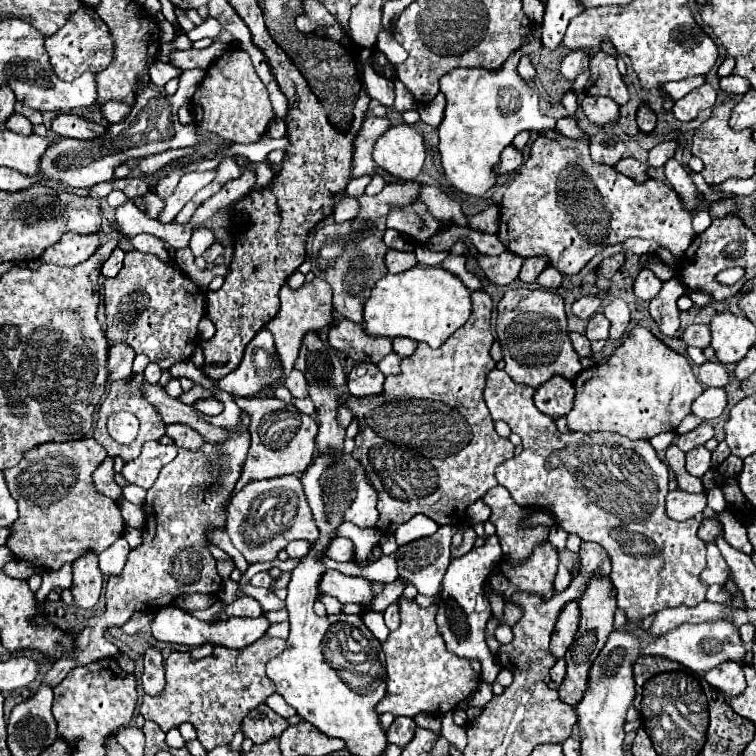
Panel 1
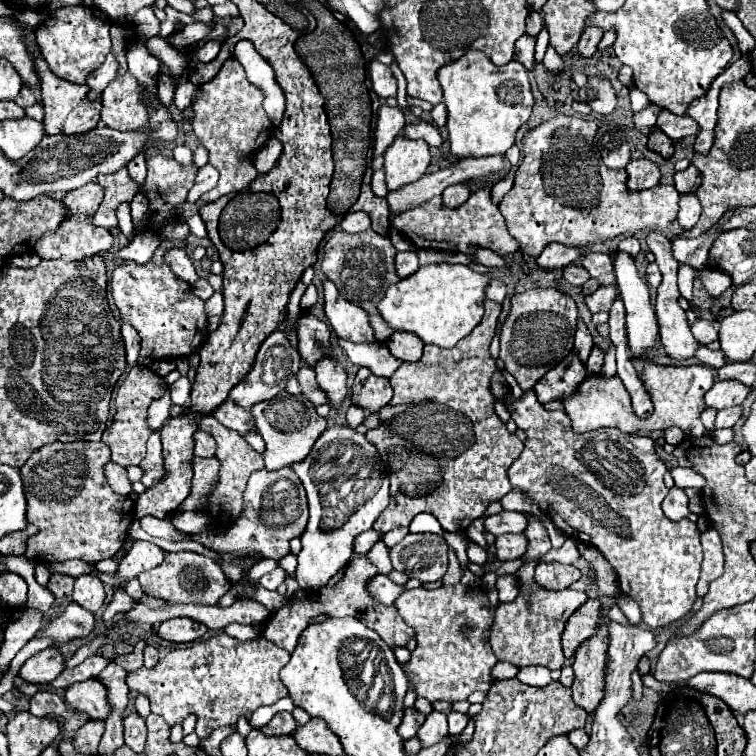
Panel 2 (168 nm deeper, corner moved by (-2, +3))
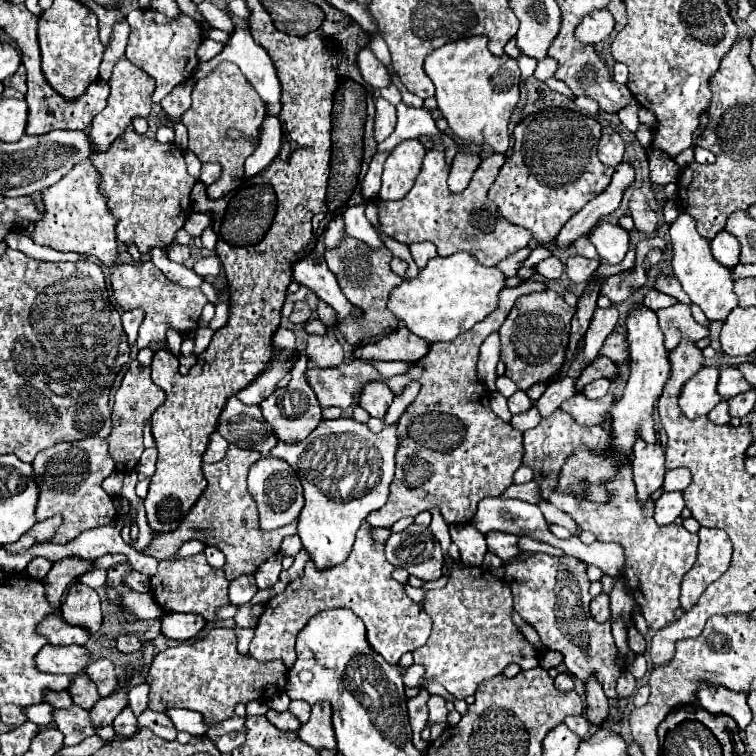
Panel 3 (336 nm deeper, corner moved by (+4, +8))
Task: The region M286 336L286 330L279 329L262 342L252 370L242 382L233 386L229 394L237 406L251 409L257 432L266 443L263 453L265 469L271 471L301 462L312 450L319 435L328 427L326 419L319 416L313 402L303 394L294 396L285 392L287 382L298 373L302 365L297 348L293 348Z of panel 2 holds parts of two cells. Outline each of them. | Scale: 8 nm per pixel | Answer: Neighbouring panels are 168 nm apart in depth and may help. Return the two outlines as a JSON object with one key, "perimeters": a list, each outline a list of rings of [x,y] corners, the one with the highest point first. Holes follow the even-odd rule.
{"perimeters":[[[[279,329],[262,342],[252,370],[242,382],[233,386],[233,390],[229,394],[229,397],[234,400],[237,406],[252,409],[254,405],[258,405],[260,402],[270,401],[270,398],[278,397],[279,394],[285,391],[290,378],[298,373],[302,365],[301,356],[297,348],[293,348],[286,336],[286,330]]],[[[284,391],[278,397],[270,398],[270,401],[254,405],[251,411],[257,432],[266,443],[263,453],[266,470],[281,470],[284,466],[291,467],[294,462],[301,462],[312,450],[319,435],[328,427],[326,419],[319,416],[316,405],[303,394],[294,396]]]]}

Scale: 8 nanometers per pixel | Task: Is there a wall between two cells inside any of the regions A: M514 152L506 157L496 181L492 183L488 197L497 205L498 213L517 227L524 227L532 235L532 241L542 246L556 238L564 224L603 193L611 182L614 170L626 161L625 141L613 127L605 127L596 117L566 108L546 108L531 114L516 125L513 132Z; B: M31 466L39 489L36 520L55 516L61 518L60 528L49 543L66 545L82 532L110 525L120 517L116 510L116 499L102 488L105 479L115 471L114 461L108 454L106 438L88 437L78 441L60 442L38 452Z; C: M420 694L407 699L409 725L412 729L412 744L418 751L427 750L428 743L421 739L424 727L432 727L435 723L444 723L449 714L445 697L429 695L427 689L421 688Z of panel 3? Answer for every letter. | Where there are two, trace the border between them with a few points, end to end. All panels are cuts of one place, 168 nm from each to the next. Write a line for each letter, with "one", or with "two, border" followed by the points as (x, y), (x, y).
A: two, border (602, 125), (596, 153), (602, 162), (615, 167)
B: one
C: two, border (431, 695), (426, 702), (428, 713), (427, 726)

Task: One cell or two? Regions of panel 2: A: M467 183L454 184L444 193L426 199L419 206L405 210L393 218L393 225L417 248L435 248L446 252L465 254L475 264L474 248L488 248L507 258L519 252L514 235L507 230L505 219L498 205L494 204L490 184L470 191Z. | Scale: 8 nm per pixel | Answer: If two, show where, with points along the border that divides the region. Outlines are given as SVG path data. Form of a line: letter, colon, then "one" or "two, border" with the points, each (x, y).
A: two, border (471, 192), (457, 206), (445, 205), (441, 194)

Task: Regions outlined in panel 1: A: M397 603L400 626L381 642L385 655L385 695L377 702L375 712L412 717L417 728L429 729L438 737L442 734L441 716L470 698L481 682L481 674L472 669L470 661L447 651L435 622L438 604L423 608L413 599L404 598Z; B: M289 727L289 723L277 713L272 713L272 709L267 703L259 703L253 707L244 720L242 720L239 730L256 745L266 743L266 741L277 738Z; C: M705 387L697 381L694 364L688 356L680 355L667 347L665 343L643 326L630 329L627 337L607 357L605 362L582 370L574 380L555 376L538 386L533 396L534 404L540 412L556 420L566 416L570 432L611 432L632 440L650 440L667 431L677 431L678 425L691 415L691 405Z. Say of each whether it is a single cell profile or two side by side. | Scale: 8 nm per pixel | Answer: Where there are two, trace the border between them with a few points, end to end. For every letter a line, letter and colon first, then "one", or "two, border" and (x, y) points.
A: two, border (440, 716), (433, 712), (418, 712), (412, 717)
B: one
C: two, border (572, 380), (571, 384), (574, 389), (573, 403), (570, 410), (564, 415)

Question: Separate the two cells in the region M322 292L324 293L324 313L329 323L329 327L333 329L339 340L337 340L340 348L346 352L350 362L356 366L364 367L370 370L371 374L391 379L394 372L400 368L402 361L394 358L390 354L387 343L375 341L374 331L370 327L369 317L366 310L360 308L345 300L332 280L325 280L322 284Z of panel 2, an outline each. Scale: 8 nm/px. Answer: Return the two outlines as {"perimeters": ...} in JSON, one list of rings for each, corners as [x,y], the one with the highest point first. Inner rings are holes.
{"perimeters":[[[[332,280],[322,284],[324,313],[337,337],[356,344],[374,342],[374,331],[370,327],[366,310],[345,300]]],[[[337,340],[340,348],[346,352],[350,362],[370,370],[371,374],[391,379],[400,368],[402,361],[390,354],[387,343],[374,341],[356,344],[350,340]]]]}

